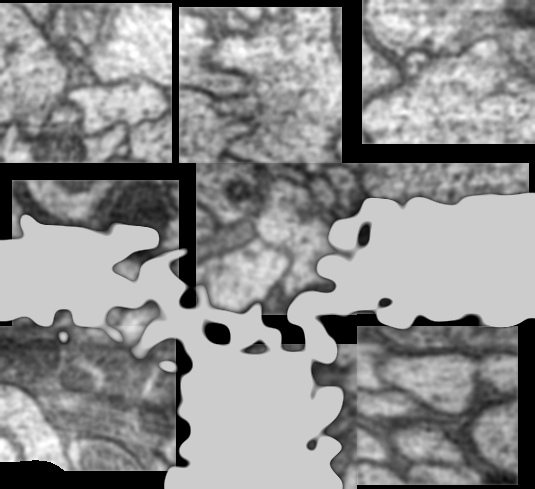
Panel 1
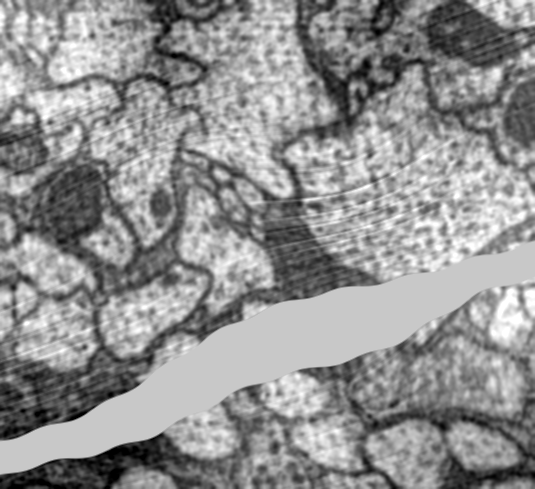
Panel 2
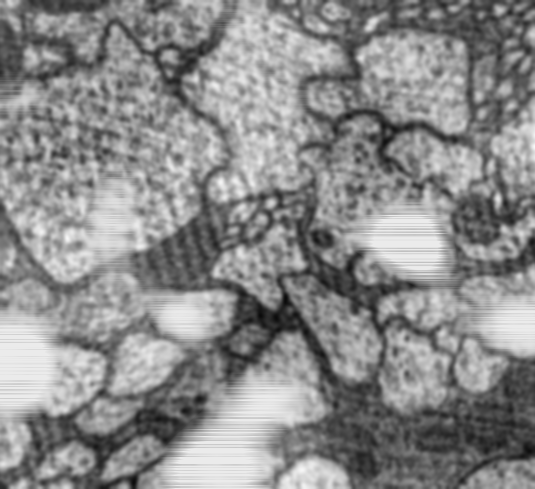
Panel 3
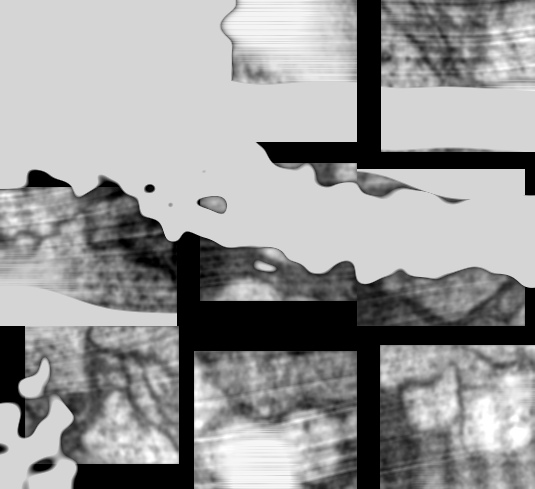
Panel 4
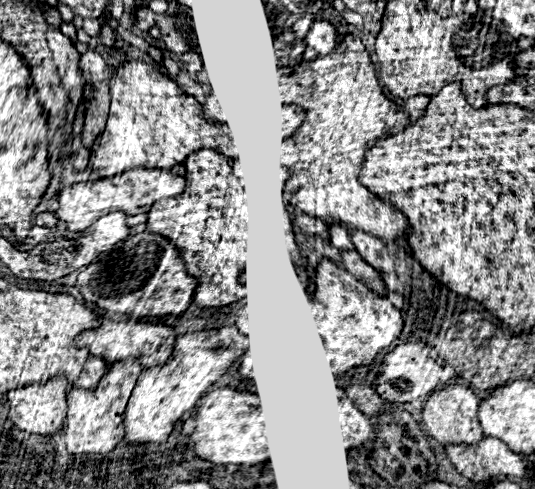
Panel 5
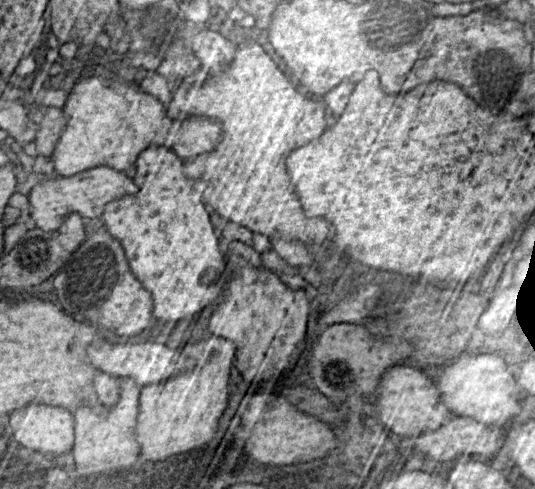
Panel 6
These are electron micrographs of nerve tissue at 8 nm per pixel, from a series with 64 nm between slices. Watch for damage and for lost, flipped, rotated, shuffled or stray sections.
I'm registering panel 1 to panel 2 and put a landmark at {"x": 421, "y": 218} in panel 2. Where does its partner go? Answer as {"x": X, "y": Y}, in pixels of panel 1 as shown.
{"x": 478, "y": 173}

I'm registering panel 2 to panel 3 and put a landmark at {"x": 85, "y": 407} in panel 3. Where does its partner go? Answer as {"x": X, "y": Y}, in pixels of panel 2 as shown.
{"x": 395, "y": 486}

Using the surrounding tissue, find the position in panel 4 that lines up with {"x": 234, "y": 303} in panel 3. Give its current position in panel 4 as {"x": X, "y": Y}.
{"x": 331, "y": 168}

